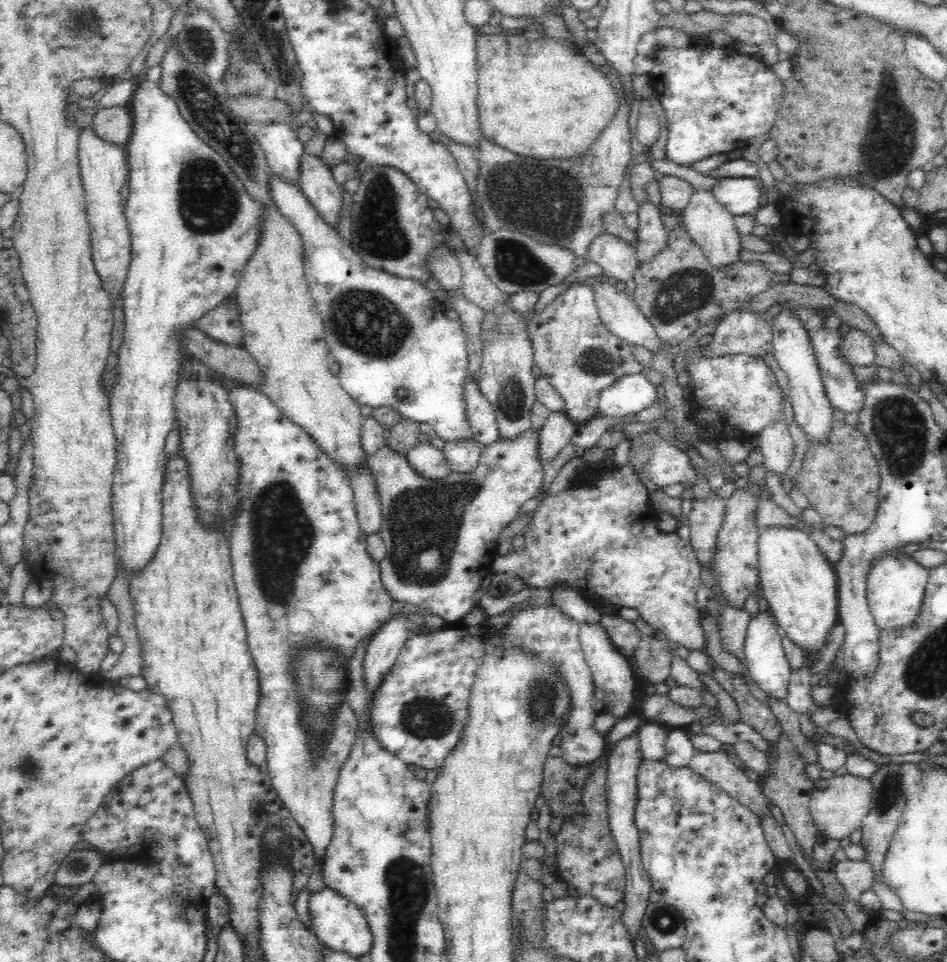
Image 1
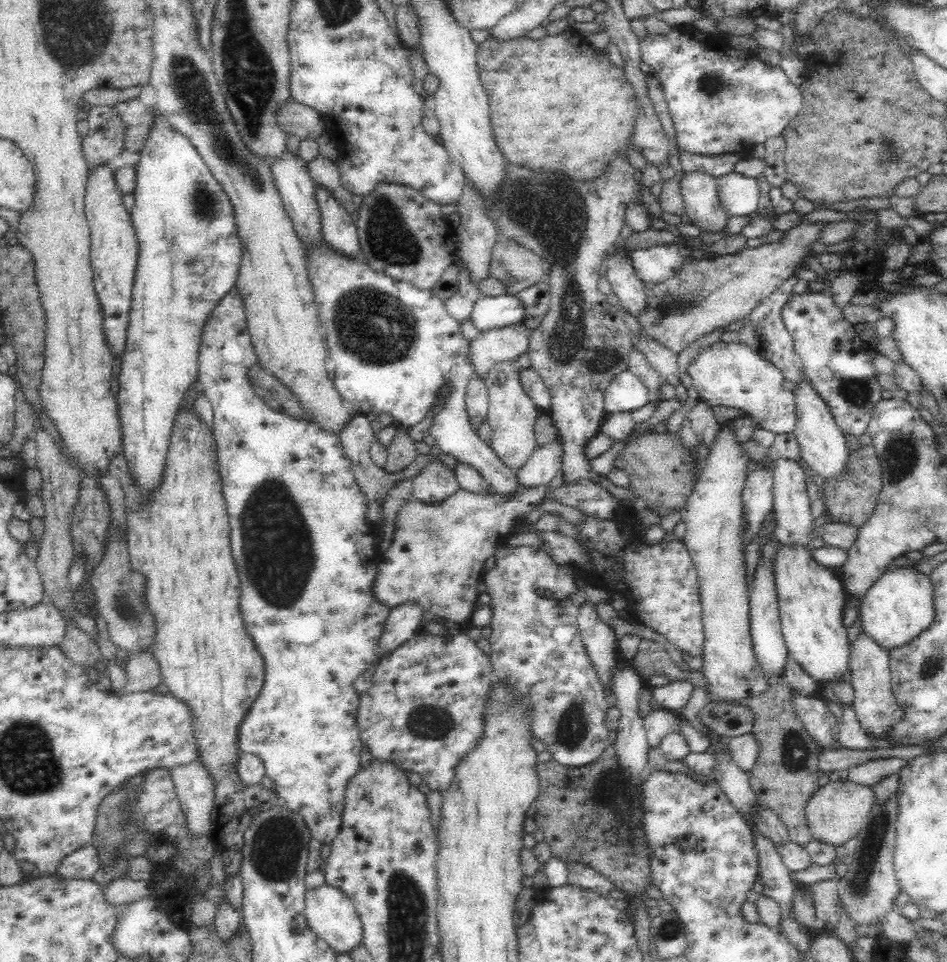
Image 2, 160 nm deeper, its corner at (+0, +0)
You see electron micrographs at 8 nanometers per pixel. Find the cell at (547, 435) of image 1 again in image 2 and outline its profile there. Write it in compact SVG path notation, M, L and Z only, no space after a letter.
M558 438L543 447L535 447L517 473L519 485L524 487L546 486L561 470L562 447Z

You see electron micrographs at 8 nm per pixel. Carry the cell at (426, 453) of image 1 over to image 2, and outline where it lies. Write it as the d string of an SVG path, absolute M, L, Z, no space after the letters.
M438 458L411 479L413 498L422 505L435 505L449 499L459 489L455 474Z

